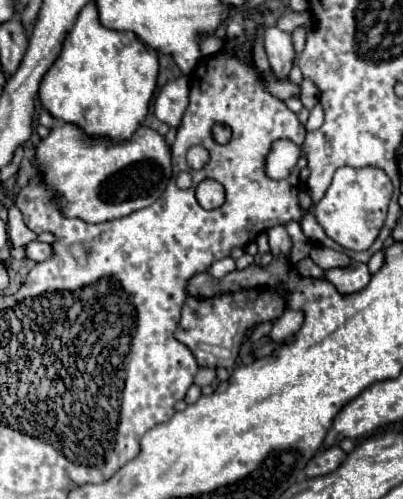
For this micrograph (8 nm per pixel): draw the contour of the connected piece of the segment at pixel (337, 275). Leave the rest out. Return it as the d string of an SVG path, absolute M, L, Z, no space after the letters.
M356 263L350 267L336 267L336 269L328 269L324 273L324 277L336 285L336 289L342 295L348 293L356 293L360 289L364 289L370 281L370 271L366 267L366 263Z

